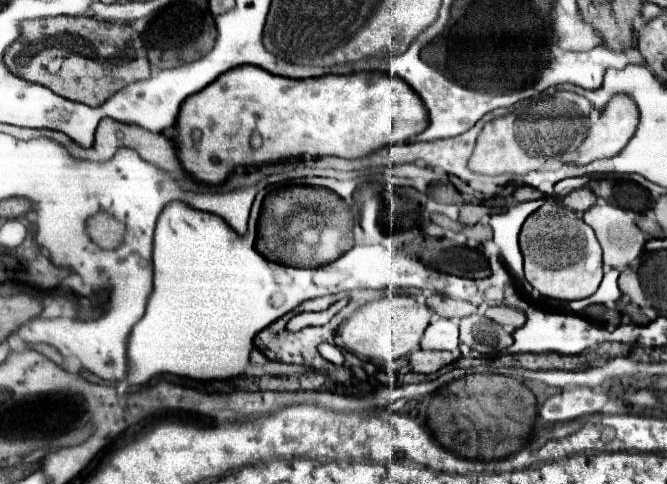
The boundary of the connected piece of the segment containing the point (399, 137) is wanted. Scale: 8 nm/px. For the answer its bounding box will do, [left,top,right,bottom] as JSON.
[176,65,428,185]

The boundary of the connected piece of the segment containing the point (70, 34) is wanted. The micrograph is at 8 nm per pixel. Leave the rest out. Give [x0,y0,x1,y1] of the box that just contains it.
[4,17,150,107]

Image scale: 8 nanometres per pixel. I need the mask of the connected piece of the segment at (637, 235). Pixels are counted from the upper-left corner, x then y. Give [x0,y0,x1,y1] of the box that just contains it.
[584,203,646,269]

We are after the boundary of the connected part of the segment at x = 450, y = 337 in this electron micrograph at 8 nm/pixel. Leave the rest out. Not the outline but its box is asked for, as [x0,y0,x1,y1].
[420,319,458,351]

